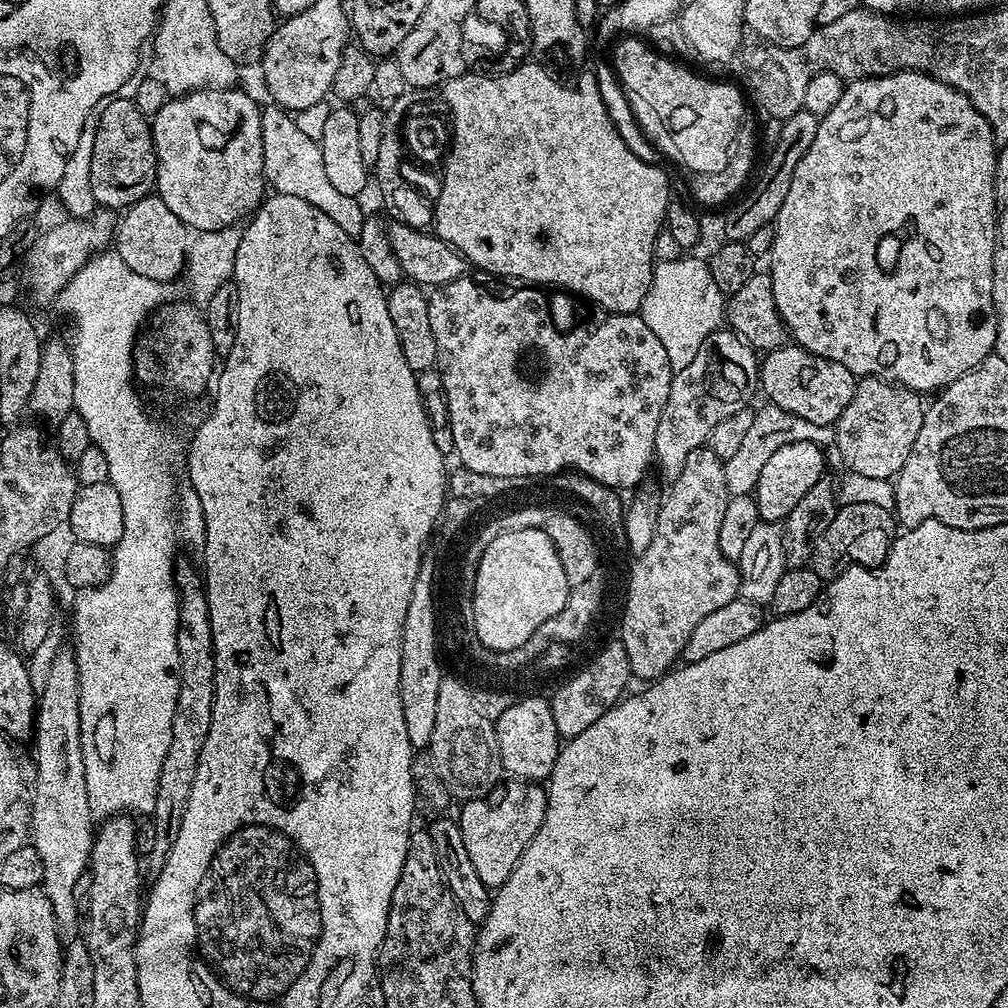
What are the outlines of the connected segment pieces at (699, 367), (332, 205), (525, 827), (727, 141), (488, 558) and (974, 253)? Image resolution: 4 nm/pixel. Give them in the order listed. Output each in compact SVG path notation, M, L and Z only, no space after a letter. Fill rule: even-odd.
M721 326L708 335L706 342L698 346L694 362L673 375L666 410L662 410L662 418L658 418L654 464L660 467L665 481L676 480L678 474L682 474L686 457L707 445L710 430L714 430L722 418L730 418L730 414L749 407L748 399L758 392L759 379L758 353L737 332Z
M275 102L265 103L260 109L262 122L262 150L264 151L264 179L276 194L290 194L310 202L322 214L334 218L346 234L354 238L362 234L362 226L366 219L364 208L357 197L347 196L338 191L329 176L326 175L326 162L322 162L322 150L317 137L312 136L304 128L299 128L285 109Z
M534 782L524 788L527 789L509 789L504 794L506 802L501 802L500 810L496 810L496 813L506 815L504 830L488 830L488 828L492 828L492 818L494 818L492 812L494 810L484 810L483 807L478 810L459 809L458 823L466 852L470 857L470 862L474 865L474 870L478 873L478 878L481 878L483 884L490 890L503 885L506 878L516 869L517 862L525 852L526 846L529 845L545 820L546 806L548 805L547 791ZM476 828L482 828L482 832L477 831Z
M624 38L611 49L610 63L616 76L627 93L636 88L660 116L664 116L668 128L676 132L676 144L688 160L689 173L717 172L726 166L740 123L746 119L744 104L746 96L735 83L707 80L680 64L675 64L668 56L659 56L640 38Z
M542 530L502 533L486 546L473 584L474 630L478 644L492 652L522 647L542 622L562 610L569 589L558 550L554 550L554 542L550 542Z
M912 71L851 81L845 87L842 98L838 98L834 110L819 117L819 122L818 134L814 134L810 150L806 150L806 154L802 154L802 162L794 166L794 178L790 178L786 202L782 202L774 221L776 233L770 253L770 275L778 314L795 343L807 352L846 366L846 370L850 370L857 378L878 376L917 394L943 390L986 357L993 355L996 347L996 307L992 295L998 145L990 122L959 90L924 72Z

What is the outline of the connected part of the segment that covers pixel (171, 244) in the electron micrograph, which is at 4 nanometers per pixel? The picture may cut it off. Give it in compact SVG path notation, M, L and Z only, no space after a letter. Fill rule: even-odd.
M155 194L143 196L134 202L119 217L114 228L114 251L134 270L134 274L142 274L142 278L154 278L161 282L172 282L183 273L188 259L190 230L178 218L178 214L170 214L166 202Z

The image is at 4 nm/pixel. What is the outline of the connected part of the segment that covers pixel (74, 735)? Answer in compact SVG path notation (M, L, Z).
M62 650L50 665L50 674L44 687L39 689L36 705L36 784L31 785L32 822L30 842L42 858L42 885L46 898L54 910L56 924L65 937L77 935L76 923L82 920L82 909L76 904L74 886L83 872L89 871L92 859L92 841L94 839L94 818L90 814L90 798L86 794L86 762L82 754L82 726L80 725L80 679L78 662L71 651Z

